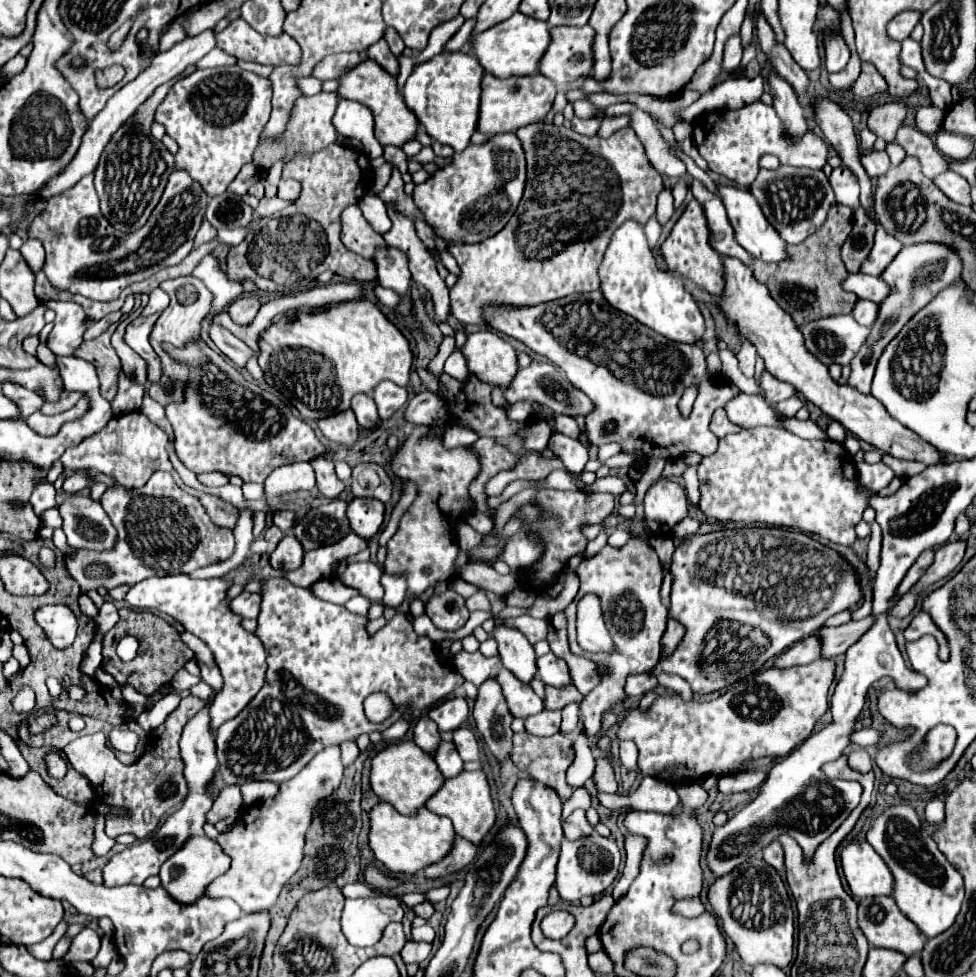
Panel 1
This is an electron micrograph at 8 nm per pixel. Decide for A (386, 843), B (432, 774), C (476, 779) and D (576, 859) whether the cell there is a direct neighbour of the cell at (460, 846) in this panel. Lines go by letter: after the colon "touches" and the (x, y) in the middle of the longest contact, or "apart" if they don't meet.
A: touches (445, 855)
B: apart
C: touches (468, 840)
D: apart

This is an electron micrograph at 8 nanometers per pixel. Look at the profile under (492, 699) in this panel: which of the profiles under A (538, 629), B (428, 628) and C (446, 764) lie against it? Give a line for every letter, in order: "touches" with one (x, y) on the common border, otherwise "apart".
A: apart
B: apart
C: apart

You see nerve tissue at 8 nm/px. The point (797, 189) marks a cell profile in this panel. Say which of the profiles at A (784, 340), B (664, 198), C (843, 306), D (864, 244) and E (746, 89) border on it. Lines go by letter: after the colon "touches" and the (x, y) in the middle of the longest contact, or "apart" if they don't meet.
A: apart
B: apart
C: touches (810, 234)
D: apart
E: apart

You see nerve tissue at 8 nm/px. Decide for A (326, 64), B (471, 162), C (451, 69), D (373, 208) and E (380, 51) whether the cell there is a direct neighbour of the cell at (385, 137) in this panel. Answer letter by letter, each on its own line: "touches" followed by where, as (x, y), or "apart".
A: touches (351, 69)
B: apart
C: touches (411, 110)
D: apart
E: touches (382, 66)

